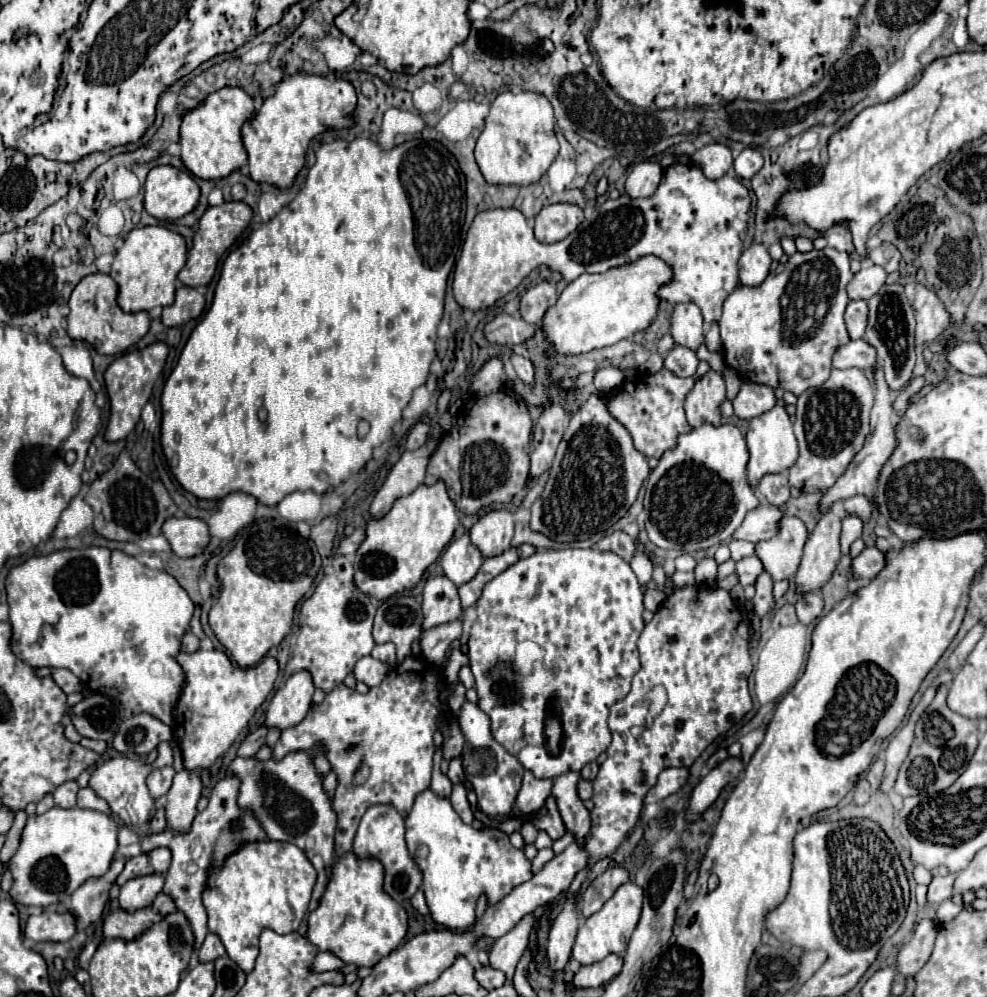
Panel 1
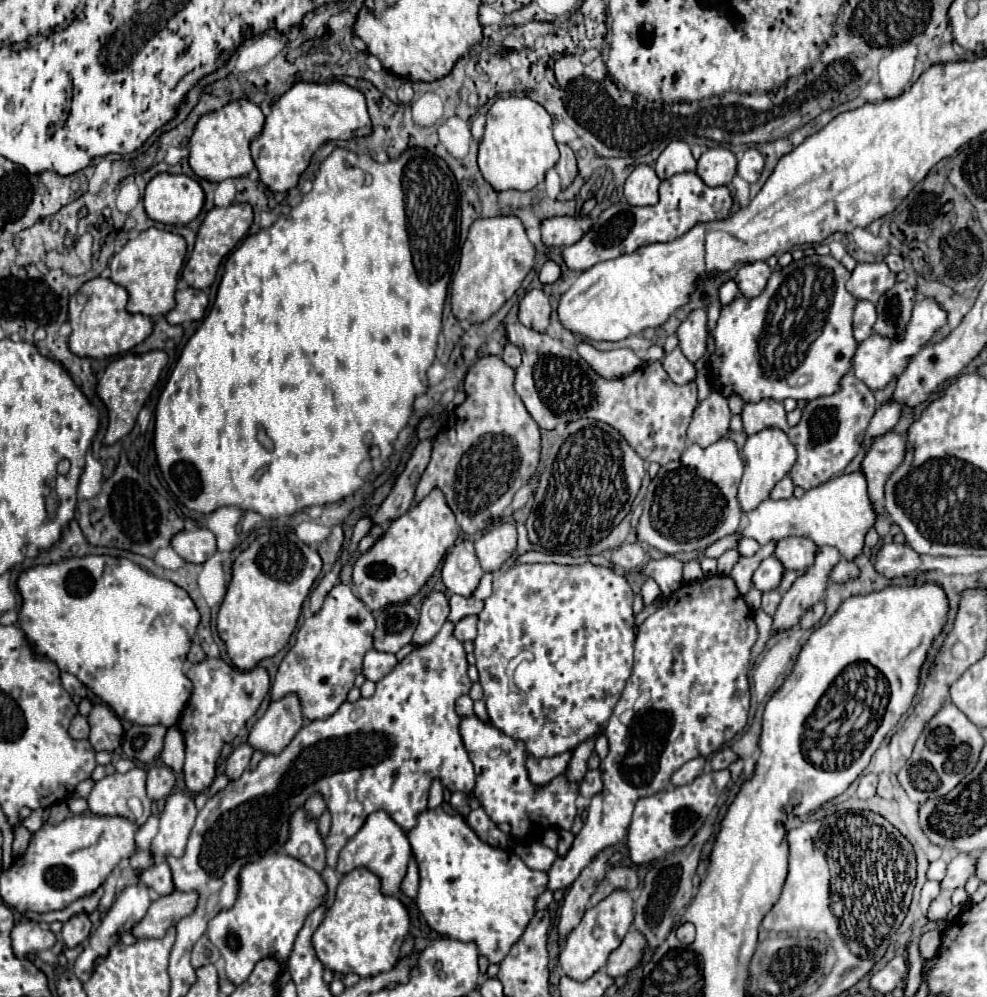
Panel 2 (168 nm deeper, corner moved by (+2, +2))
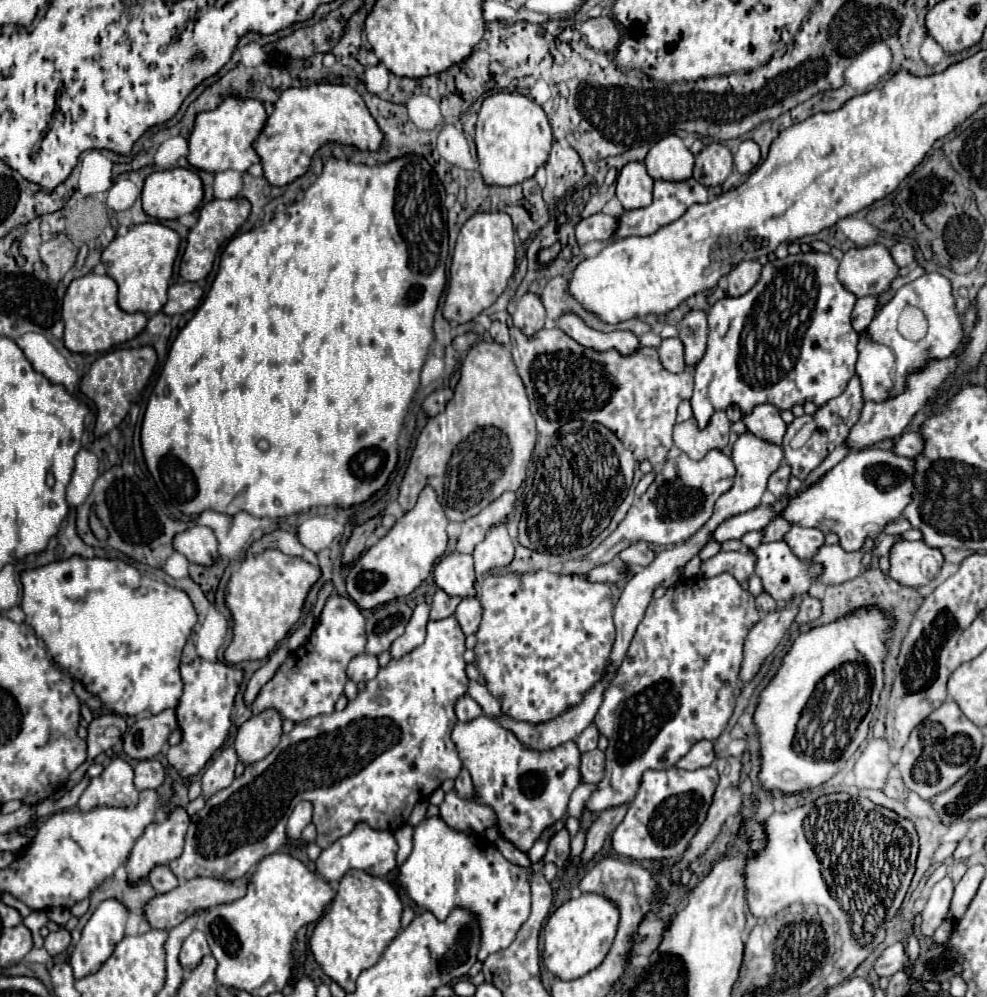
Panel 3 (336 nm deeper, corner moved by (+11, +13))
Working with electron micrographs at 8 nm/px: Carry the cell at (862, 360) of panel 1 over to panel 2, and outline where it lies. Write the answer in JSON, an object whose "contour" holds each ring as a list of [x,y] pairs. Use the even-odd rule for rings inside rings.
{"contour":[[[919,298],[913,304],[911,320],[909,320],[909,326],[905,328],[903,336],[893,336],[889,340],[885,336],[873,334],[865,342],[859,344],[859,348],[853,356],[855,376],[859,380],[863,380],[871,390],[883,390],[893,378],[897,378],[907,368],[907,364],[913,360],[913,356],[931,342],[931,338],[937,334],[939,328],[943,328],[943,324],[947,324],[947,312],[943,312],[941,304],[933,298]]]}

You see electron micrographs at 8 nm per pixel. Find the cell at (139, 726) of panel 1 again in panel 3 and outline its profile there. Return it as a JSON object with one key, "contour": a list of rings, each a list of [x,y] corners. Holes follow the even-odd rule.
{"contour":[[[166,709],[158,715],[142,717],[134,721],[126,733],[122,735],[124,739],[124,751],[132,759],[152,759],[160,753],[162,745],[168,741],[170,733],[178,727],[174,709]]]}

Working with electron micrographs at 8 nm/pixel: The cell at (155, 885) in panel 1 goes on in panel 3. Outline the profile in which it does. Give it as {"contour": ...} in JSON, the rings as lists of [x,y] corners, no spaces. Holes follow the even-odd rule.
{"contour":[[[114,897],[98,905],[98,909],[84,925],[82,939],[74,947],[70,959],[76,979],[94,973],[98,965],[102,965],[102,961],[110,957],[114,945],[124,937],[128,915],[130,915],[128,907]]]}

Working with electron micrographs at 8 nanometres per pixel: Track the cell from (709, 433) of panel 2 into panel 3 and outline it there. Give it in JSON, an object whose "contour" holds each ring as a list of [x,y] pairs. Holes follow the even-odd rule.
{"contour":[[[716,411],[706,427],[698,427],[692,417],[674,425],[674,445],[690,459],[702,459],[710,449],[724,449],[730,435],[730,421],[724,411]]]}

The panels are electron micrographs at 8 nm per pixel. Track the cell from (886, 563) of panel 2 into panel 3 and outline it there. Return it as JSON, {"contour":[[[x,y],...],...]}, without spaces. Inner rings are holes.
{"contour":[[[896,541],[890,549],[890,571],[888,575],[894,577],[902,585],[910,587],[924,587],[928,585],[942,569],[942,553],[934,547],[928,547],[922,541]]]}

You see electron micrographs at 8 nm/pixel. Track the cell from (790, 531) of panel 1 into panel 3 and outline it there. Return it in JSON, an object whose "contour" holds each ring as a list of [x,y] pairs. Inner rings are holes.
{"contour":[[[792,525],[784,535],[784,543],[788,543],[798,559],[810,559],[824,543],[824,533],[820,529],[804,529],[800,525]]]}

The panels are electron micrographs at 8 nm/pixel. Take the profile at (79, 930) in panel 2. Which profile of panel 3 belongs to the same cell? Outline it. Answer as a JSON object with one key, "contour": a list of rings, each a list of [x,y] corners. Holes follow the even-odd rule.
{"contour":[[[60,927],[58,931],[50,933],[50,935],[44,939],[44,947],[48,949],[50,955],[62,953],[68,945],[70,945],[70,931],[68,931],[66,927]]]}

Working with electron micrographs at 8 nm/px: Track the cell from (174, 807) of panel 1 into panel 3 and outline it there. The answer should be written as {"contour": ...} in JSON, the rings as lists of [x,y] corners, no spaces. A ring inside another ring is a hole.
{"contour":[[[184,807],[172,809],[164,821],[150,823],[130,853],[128,879],[132,883],[146,881],[154,865],[166,865],[178,857],[182,853],[186,829],[188,813]]]}

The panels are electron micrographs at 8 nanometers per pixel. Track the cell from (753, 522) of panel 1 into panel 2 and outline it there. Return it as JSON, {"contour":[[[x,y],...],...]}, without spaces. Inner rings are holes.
{"contour":[[[859,470],[835,476],[829,482],[807,490],[801,498],[791,496],[787,500],[765,500],[759,508],[749,512],[747,518],[749,526],[741,530],[741,534],[755,538],[759,544],[787,536],[805,536],[817,546],[835,546],[843,558],[853,560],[863,552],[865,534],[875,526],[877,512],[867,494],[867,478]]]}

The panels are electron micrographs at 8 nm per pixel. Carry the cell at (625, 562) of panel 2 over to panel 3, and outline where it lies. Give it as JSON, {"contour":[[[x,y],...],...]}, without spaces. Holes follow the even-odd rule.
{"contour":[[[638,541],[638,543],[632,543],[632,545],[628,545],[626,549],[622,549],[622,551],[618,553],[618,557],[620,557],[626,565],[638,569],[638,567],[648,565],[648,563],[654,559],[654,551],[652,551],[644,541]]]}

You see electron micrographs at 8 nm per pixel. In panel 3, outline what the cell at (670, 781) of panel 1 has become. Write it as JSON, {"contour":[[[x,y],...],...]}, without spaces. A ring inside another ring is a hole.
{"contour":[[[698,741],[696,745],[692,745],[692,749],[676,763],[678,769],[700,769],[700,767],[708,767],[714,763],[714,751],[712,751],[712,741]]]}

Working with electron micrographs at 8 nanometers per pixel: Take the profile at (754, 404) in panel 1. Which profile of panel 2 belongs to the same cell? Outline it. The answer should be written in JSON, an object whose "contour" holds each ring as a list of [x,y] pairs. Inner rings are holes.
{"contour":[[[761,400],[757,404],[745,404],[743,408],[743,426],[749,436],[761,432],[763,428],[779,428],[783,432],[789,430],[787,412],[783,410],[781,402],[775,400]]]}

